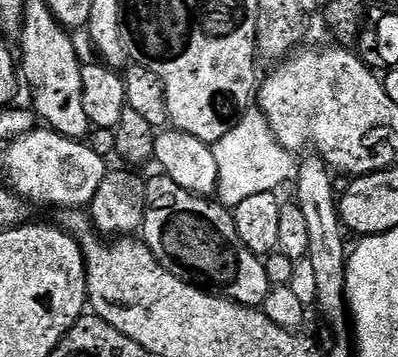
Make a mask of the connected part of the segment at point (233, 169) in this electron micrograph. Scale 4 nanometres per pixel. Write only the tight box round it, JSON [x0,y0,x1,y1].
[212,109,294,209]

